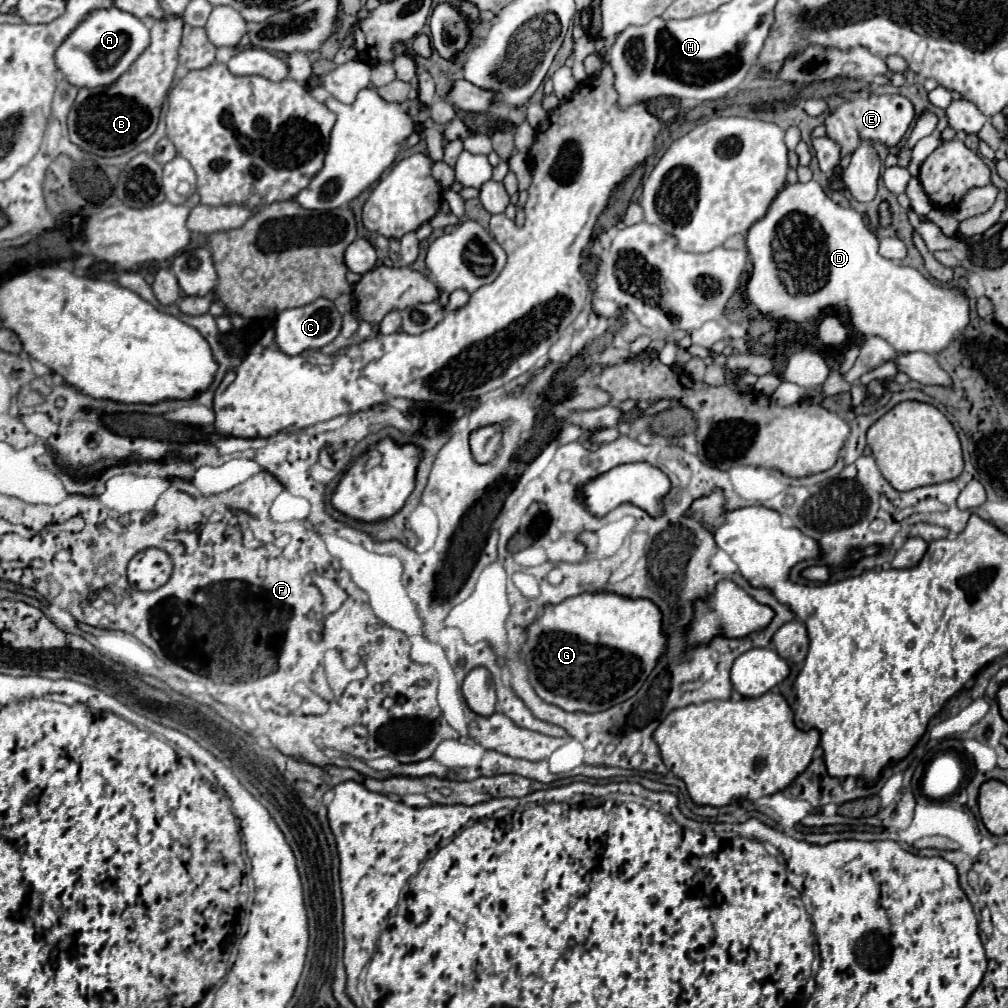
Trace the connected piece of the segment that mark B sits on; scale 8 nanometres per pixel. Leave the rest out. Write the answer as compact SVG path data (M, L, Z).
M168 16L168 20L156 20L150 32L150 46L116 82L110 86L80 88L68 114L68 134L72 144L86 154L112 158L130 152L154 134L164 98L172 86L174 70L178 66L182 26L182 18L176 16Z

